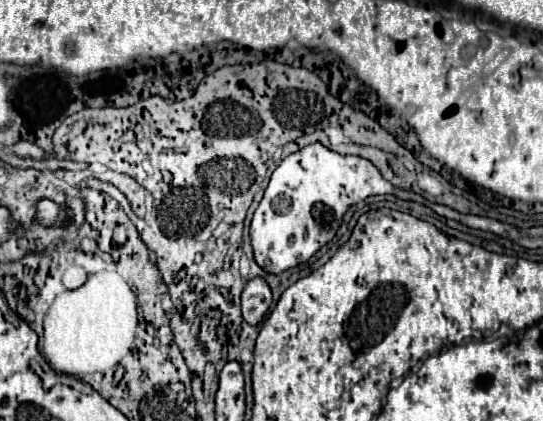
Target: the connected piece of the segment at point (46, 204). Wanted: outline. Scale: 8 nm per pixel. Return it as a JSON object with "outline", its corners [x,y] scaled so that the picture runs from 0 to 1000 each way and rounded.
{"outline":[[[79,475],[68,489],[68,518],[83,537],[101,532],[105,523],[120,523],[120,513],[123,513],[123,499],[112,494],[112,489],[105,489],[105,485],[98,485],[98,480],[90,480],[90,475]]]}

